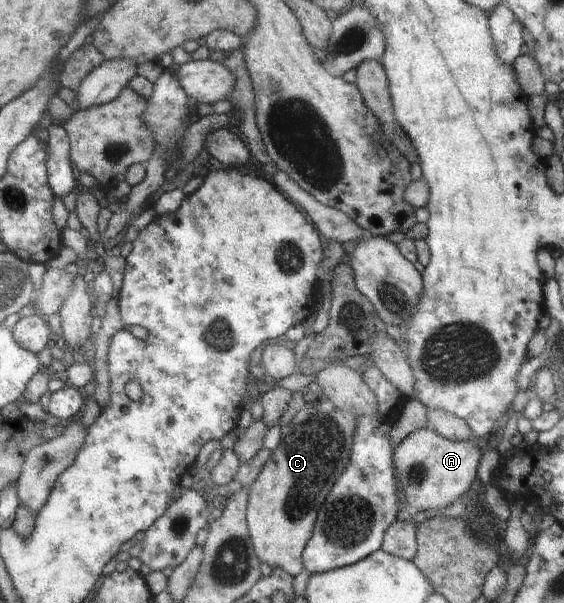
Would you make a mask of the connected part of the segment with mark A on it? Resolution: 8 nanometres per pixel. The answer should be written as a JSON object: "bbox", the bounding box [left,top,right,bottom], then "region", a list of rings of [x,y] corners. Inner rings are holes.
{"bbox":[396,428,482,511],"region":[[[420,428],[408,434],[396,446],[396,474],[399,475],[400,492],[404,494],[407,507],[412,504],[418,511],[446,508],[452,500],[460,498],[476,478],[478,460],[482,454],[477,441],[476,436],[466,440],[448,440],[432,428]]]}

